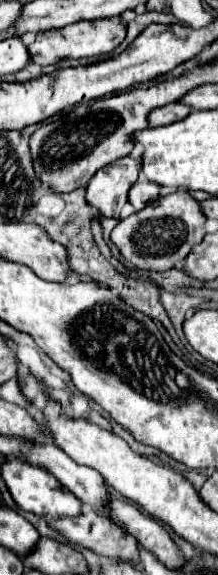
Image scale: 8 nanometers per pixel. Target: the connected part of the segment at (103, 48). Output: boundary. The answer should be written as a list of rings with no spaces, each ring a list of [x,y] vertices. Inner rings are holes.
[[[107,17],[101,21],[77,21],[77,25],[67,25],[65,29],[57,31],[45,31],[39,33],[35,43],[31,43],[27,49],[31,53],[31,65],[53,65],[61,59],[81,59],[81,57],[93,57],[111,53],[115,47],[121,45],[127,33],[127,23],[123,27],[121,17]]]

